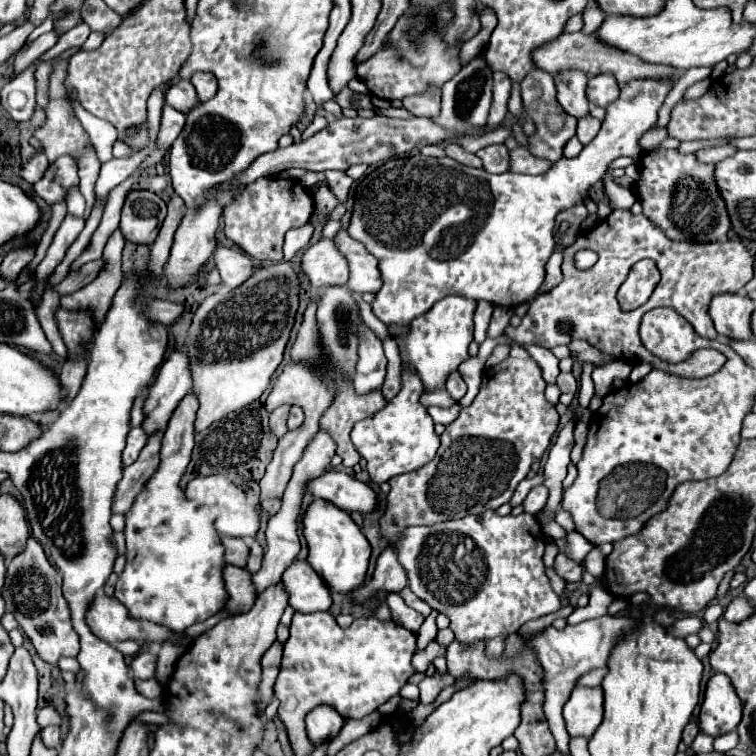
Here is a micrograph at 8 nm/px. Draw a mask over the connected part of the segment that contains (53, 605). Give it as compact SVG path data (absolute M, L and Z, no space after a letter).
M28 537L24 551L14 555L8 561L2 597L6 601L6 611L10 611L16 617L16 621L20 623L20 629L28 635L36 653L46 663L56 665L58 657L62 657L62 655L66 655L66 657L78 655L80 639L78 639L78 633L72 627L68 603L62 597L62 577L50 565L42 545L34 537Z

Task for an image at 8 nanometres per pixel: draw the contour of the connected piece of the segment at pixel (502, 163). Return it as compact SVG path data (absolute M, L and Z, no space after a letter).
M496 143L496 145L488 145L480 151L476 151L476 155L482 159L484 169L490 173L504 173L508 171L508 149L504 143Z

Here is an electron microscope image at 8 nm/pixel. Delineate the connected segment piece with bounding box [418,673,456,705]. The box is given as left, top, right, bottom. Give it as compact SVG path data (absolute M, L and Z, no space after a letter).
M434 673L432 677L424 679L424 681L418 685L418 687L420 687L420 701L422 701L424 705L432 703L432 701L438 697L438 693L440 693L442 689L450 687L454 681L456 681L456 679L454 679L450 673L444 673L444 675Z

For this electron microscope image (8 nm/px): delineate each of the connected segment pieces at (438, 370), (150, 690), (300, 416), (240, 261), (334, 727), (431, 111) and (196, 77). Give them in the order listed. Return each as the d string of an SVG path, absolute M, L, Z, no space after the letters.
M446 295L444 299L434 303L434 307L426 311L426 315L414 319L410 323L410 333L398 341L402 361L418 369L426 391L444 387L446 375L450 375L450 371L456 371L458 365L470 357L468 345L472 343L474 311L476 311L476 299L462 295Z
M134 679L136 683L136 689L144 695L144 697L150 697L150 699L156 699L162 695L162 687L156 679L148 679L148 681L140 681L140 679Z
M292 405L292 407L290 407L290 415L288 415L288 429L300 427L302 421L304 421L304 411L302 411L302 407Z
M216 245L212 259L214 259L216 269L220 271L222 283L228 289L236 289L252 275L252 261L242 251L228 249L224 245Z
M316 707L306 715L306 731L314 745L324 745L330 737L338 737L344 727L344 719L332 707Z
M428 87L422 93L404 99L404 107L416 117L434 117L440 111L440 91L438 87Z
M194 73L190 81L192 81L192 85L196 87L198 103L206 103L208 99L212 99L212 97L216 95L218 83L216 83L214 75L210 75L210 73Z

